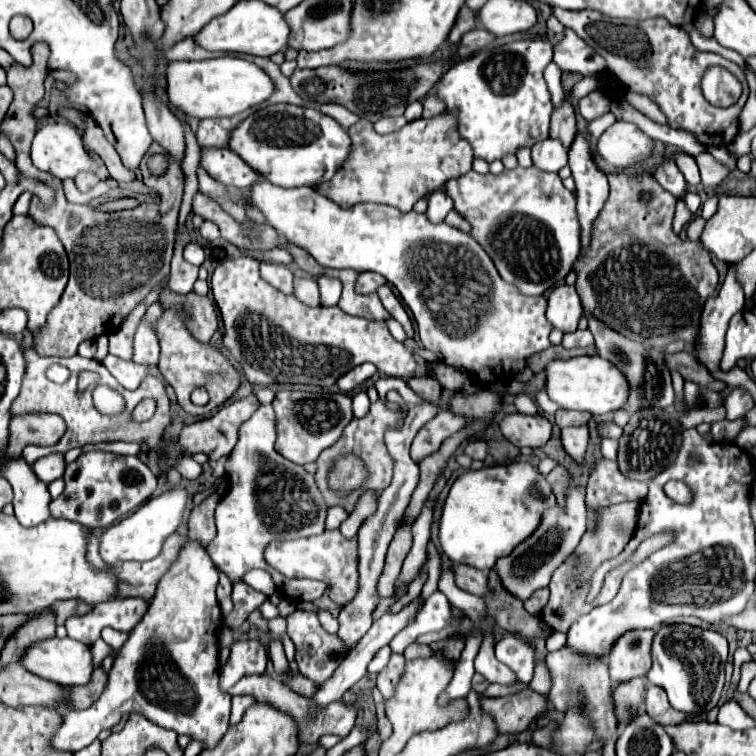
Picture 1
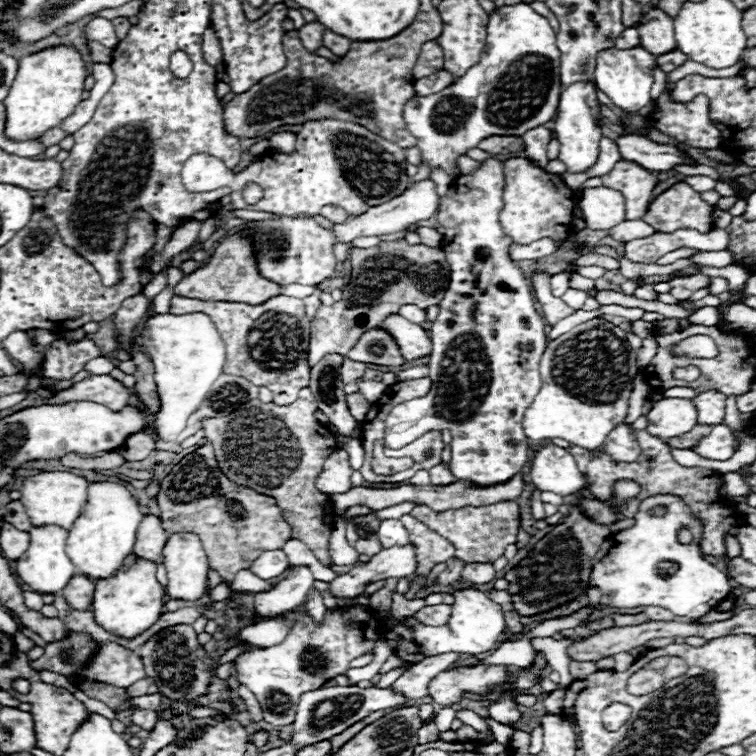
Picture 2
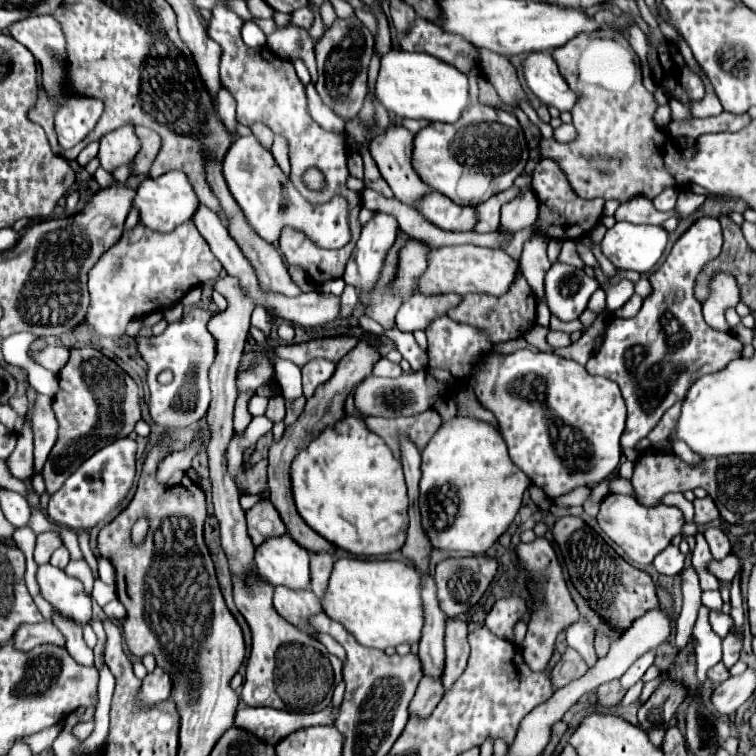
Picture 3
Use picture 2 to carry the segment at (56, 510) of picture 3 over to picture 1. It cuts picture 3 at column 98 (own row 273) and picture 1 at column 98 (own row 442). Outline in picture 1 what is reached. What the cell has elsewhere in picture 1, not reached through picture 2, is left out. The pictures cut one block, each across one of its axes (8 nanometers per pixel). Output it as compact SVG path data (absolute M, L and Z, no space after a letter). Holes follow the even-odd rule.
M98 384L94 388L94 404L102 414L110 414L110 416L124 410L122 396L116 390L112 390L108 386L102 386L102 384ZM90 450L70 462L64 472L66 490L50 502L52 518L74 520L82 526L102 530L122 516L140 508L156 490L156 476L136 456L118 456L112 452Z

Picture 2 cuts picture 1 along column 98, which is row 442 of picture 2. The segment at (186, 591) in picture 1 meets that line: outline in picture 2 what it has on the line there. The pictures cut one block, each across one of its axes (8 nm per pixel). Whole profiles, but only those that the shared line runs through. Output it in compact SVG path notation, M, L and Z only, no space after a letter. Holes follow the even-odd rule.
M726 424L714 426L712 432L704 436L692 450L706 460L728 460L734 454L732 430Z

